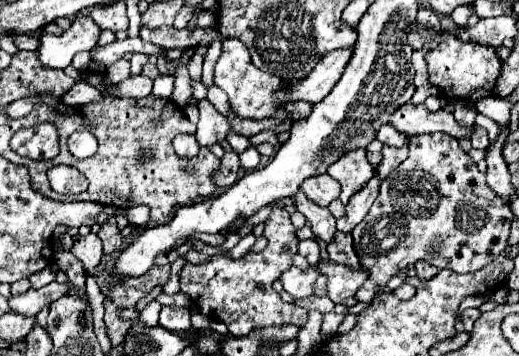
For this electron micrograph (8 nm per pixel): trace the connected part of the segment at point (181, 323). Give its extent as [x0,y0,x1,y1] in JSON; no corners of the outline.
[159,307,191,331]

